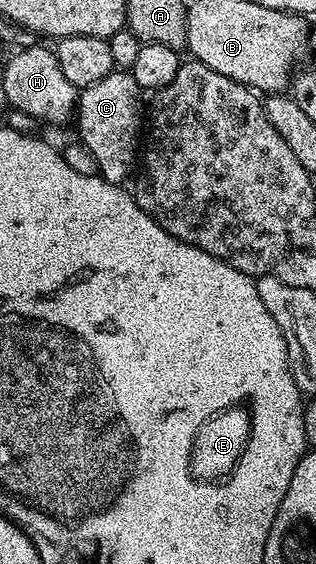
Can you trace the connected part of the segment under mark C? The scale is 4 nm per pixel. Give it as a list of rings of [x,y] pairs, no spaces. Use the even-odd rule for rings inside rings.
[[[119,69],[103,76],[99,84],[91,84],[80,91],[75,111],[76,137],[89,149],[91,156],[95,156],[100,177],[109,182],[124,183],[124,178],[134,173],[139,158],[139,135],[143,130],[141,97],[143,91],[139,84],[135,84],[132,73]]]

